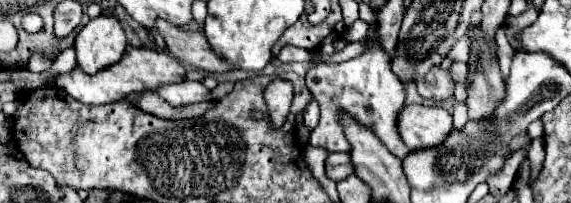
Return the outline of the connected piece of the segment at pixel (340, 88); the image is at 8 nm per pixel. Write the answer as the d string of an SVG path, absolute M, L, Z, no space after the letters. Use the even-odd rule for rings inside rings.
M371 43L367 53L351 61L339 65L320 63L312 67L308 70L305 81L320 107L319 123L309 137L311 145L325 147L329 151L349 153L351 145L341 127L341 117L345 113L351 119L359 121L359 125L371 129L383 141L383 145L387 145L387 149L395 153L395 157L403 159L409 153L407 145L403 145L403 139L399 139L397 133L397 117L405 107L405 87L399 77L395 77L395 73L391 71L391 57L381 51L375 43Z

